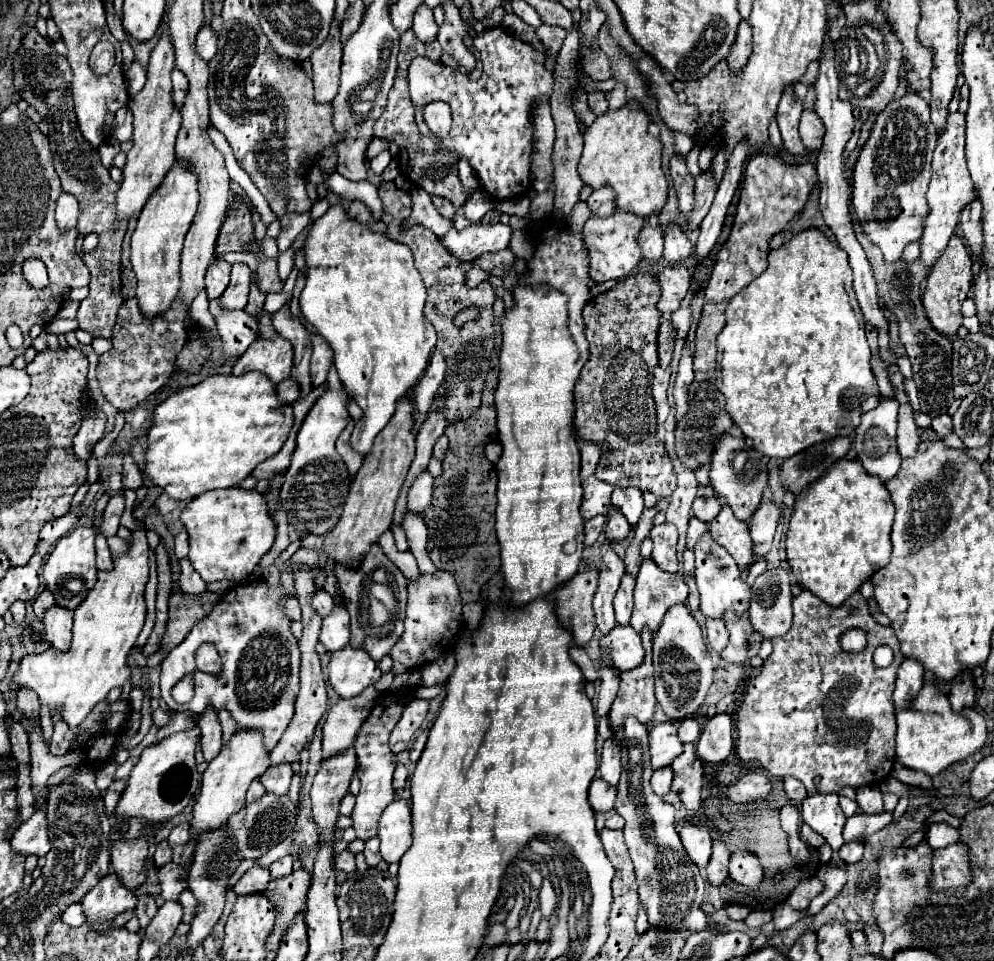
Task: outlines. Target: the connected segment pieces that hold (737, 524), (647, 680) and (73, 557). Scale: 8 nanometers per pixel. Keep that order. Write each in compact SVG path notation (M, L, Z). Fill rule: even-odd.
M723 504L719 516L713 522L709 522L709 532L717 544L727 548L727 552L735 558L739 568L745 568L751 564L753 542L751 542L749 526L735 518L729 504Z
M643 628L641 642L645 648L645 660L639 664L639 668L633 668L629 672L621 674L621 688L619 694L611 706L609 722L613 736L619 744L623 744L623 724L629 716L635 716L643 724L651 722L657 700L655 700L655 678L653 678L653 666L651 666L651 630Z
M79 526L71 530L67 536L55 542L53 552L47 556L43 566L43 578L49 592L55 596L55 602L63 608L75 610L87 596L87 592L97 582L97 568L95 568L95 530L91 526Z

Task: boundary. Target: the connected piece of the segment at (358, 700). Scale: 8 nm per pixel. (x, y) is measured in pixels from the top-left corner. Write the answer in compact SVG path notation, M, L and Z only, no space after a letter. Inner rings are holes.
M371 686L351 700L339 700L327 714L323 726L323 760L349 750L367 720L379 692Z

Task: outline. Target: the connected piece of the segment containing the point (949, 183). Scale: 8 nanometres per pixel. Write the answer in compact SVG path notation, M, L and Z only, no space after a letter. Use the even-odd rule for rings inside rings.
M953 112L947 116L945 130L939 132L937 138L937 148L933 152L933 178L927 190L927 202L929 202L929 214L925 216L925 228L923 236L919 240L921 246L921 256L919 262L925 268L931 268L941 252L945 250L951 234L955 232L957 220L965 204L969 204L975 196L975 186L973 180L967 172L967 160L965 160L965 148L963 148L963 132L965 132L965 114Z

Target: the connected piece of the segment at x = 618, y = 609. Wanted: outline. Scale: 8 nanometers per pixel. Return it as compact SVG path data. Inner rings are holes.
M623 574L623 580L619 584L619 590L615 594L615 600L613 600L613 606L615 606L615 618L621 626L629 624L629 618L631 618L631 592L635 588L635 578L631 574Z

